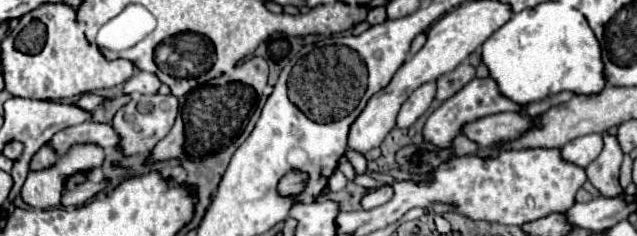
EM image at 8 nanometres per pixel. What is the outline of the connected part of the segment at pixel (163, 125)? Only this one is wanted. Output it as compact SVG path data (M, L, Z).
M134 95L128 105L124 105L112 121L114 131L118 133L120 141L118 147L124 155L136 155L136 153L148 153L174 125L174 119L178 115L178 99L174 95Z

